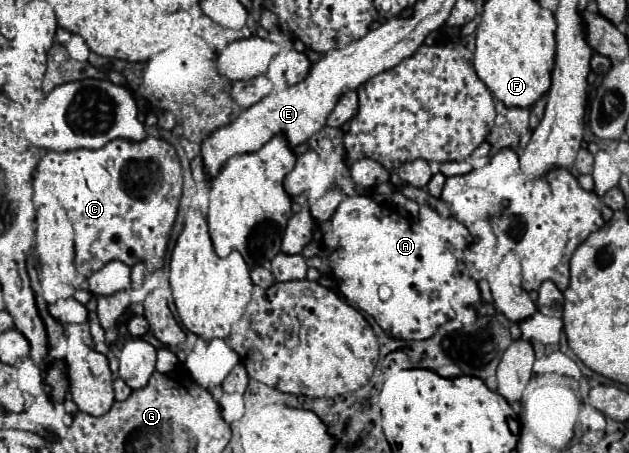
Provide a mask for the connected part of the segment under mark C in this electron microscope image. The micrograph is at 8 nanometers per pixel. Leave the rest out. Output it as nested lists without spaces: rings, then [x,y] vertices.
[[[147,137],[139,143],[115,139],[109,141],[103,149],[95,151],[89,149],[75,149],[65,153],[49,151],[39,161],[34,185],[38,185],[35,187],[35,192],[40,192],[34,193],[33,198],[36,215],[37,209],[43,205],[59,203],[65,207],[69,221],[73,223],[75,229],[75,267],[79,275],[89,277],[111,261],[121,261],[129,267],[135,265],[137,261],[143,261],[149,273],[161,267],[167,249],[167,237],[177,217],[183,187],[183,175],[177,153],[167,141],[155,137]]]

